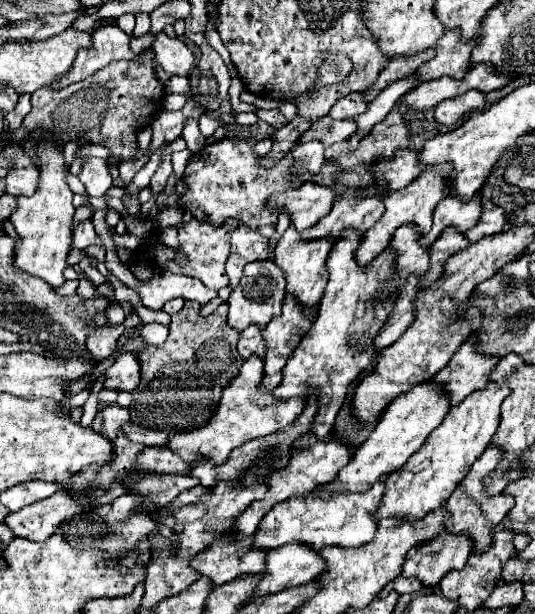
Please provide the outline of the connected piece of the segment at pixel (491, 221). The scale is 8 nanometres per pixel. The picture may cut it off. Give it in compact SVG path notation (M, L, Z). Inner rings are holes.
M482 198L482 206L484 206L484 214L482 214L480 222L474 228L466 230L466 238L470 242L478 242L484 236L498 234L498 232L502 232L508 226L506 224L506 216L508 216L506 210L502 210L500 206L492 204L488 198Z

